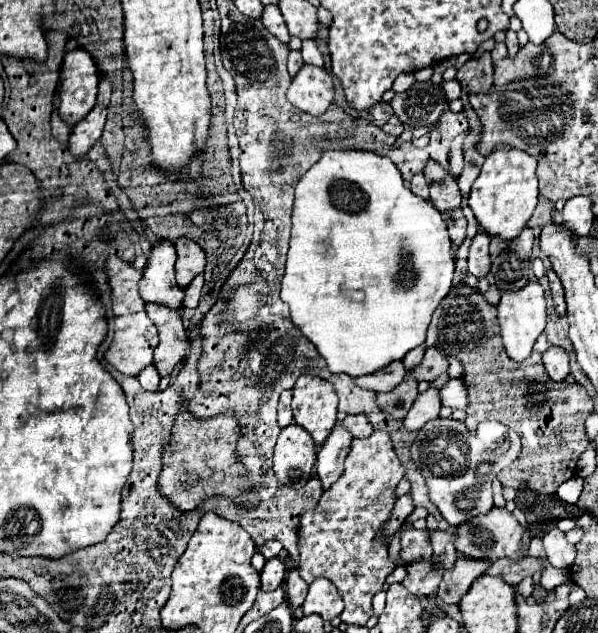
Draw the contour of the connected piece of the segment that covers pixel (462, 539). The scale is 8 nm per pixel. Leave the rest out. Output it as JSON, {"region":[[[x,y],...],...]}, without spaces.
{"region":[[[493,507],[489,513],[477,515],[469,521],[457,525],[453,531],[455,531],[455,541],[453,541],[455,549],[457,549],[457,553],[461,553],[465,557],[475,557],[475,559],[487,559],[487,557],[489,559],[499,559],[499,557],[519,559],[519,557],[523,557],[523,553],[519,553],[523,527],[517,523],[513,513],[509,513],[507,509]]]}

